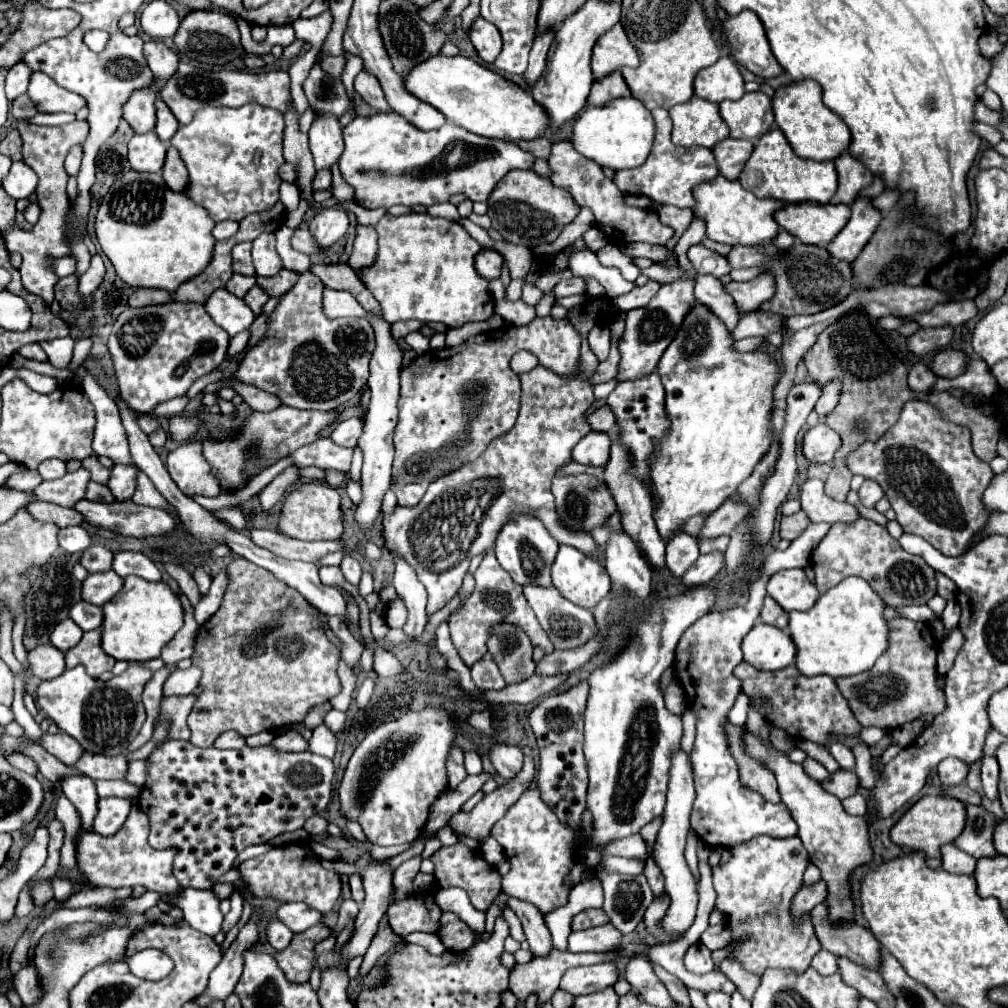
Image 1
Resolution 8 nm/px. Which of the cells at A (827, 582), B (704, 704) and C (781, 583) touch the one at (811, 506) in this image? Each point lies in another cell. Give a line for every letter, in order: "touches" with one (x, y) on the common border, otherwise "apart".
A: touches (844, 521)
B: touches (821, 521)
C: apart

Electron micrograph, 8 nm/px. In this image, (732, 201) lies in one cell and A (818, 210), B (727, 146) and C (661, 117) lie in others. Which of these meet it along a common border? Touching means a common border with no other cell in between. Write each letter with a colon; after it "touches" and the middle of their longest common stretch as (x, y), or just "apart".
A: touches (776, 219)
B: touches (727, 178)
C: touches (697, 186)

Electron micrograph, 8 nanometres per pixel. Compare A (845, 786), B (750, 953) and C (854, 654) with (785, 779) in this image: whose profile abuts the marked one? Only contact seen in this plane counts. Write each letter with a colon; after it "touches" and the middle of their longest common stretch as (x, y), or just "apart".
A: touches (829, 792)
B: touches (804, 847)
C: apart

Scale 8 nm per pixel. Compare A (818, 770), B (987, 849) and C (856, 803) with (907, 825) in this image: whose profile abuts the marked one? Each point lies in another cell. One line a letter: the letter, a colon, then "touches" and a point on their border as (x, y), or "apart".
A: apart
B: touches (965, 824)
C: apart

